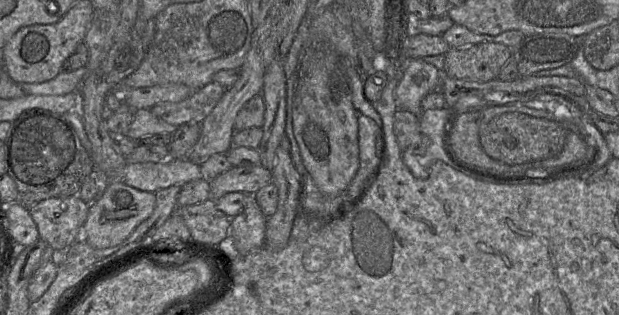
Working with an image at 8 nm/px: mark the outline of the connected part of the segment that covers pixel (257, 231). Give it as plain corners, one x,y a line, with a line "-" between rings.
245,194
243,211
230,220
230,237
239,255
247,255
265,244
267,217
254,194

